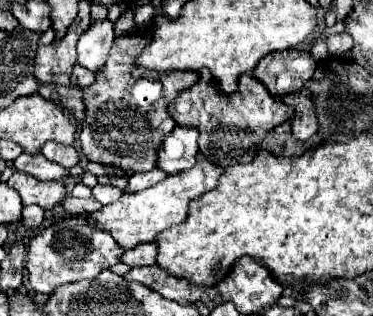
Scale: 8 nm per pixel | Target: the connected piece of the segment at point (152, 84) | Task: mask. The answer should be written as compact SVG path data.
M142 29L142 31L132 33L132 35L114 39L114 45L110 49L106 65L96 73L96 83L86 87L84 95L82 95L84 105L86 105L86 109L84 109L86 117L84 117L82 133L80 133L82 155L88 161L102 163L102 165L120 169L124 173L150 171L156 165L156 155L158 155L158 149L160 149L164 137L176 127L176 123L168 115L166 107L182 89L188 89L188 87L192 87L198 81L198 73L192 75L192 71L158 73L158 71L144 71L144 69L136 67L132 63L132 59L136 59L136 55L140 53L140 47L144 47L144 43L148 43L148 39L150 39L150 29Z

